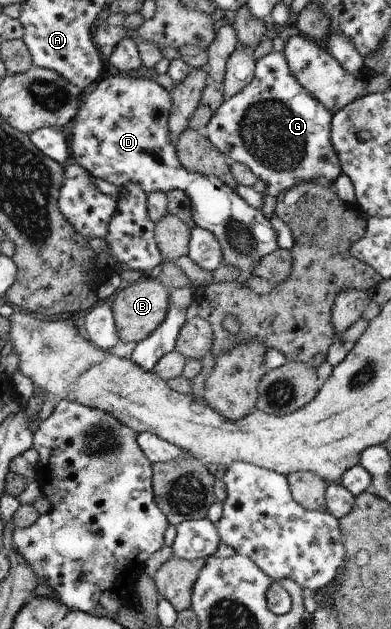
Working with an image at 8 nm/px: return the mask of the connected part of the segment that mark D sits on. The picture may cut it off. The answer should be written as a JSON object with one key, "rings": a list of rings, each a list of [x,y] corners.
{"rings":[[[107,74],[93,88],[85,90],[80,99],[80,108],[75,122],[69,126],[74,134],[72,137],[73,161],[83,167],[91,177],[106,180],[121,189],[126,188],[129,183],[139,183],[147,194],[153,191],[165,193],[173,189],[185,191],[191,201],[192,219],[196,226],[210,230],[220,240],[220,245],[224,250],[223,264],[232,264],[240,268],[241,278],[235,282],[246,286],[248,278],[255,274],[253,263],[257,267],[263,257],[279,248],[277,231],[261,210],[252,207],[222,179],[202,175],[199,172],[192,173],[182,167],[176,153],[177,146],[172,143],[168,127],[171,105],[170,92],[153,79],[135,78],[127,74]]]}

